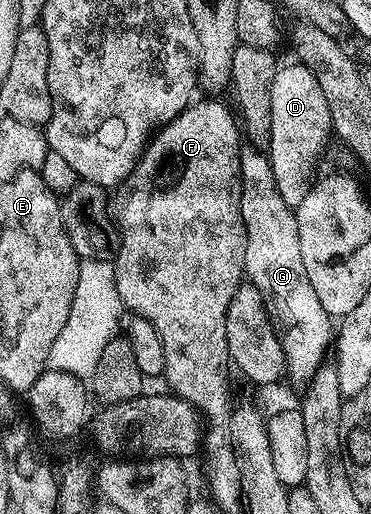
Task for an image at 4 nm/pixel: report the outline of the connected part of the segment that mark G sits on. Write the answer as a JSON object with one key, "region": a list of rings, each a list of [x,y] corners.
{"region":[[[245,149],[239,155],[239,204],[247,230],[245,275],[267,300],[270,314],[277,324],[279,340],[287,362],[286,374],[295,379],[314,380],[327,346],[333,343],[333,316],[317,301],[317,292],[309,285],[305,261],[301,261],[301,237],[297,237],[297,217],[278,192],[271,160],[259,149]]]}

